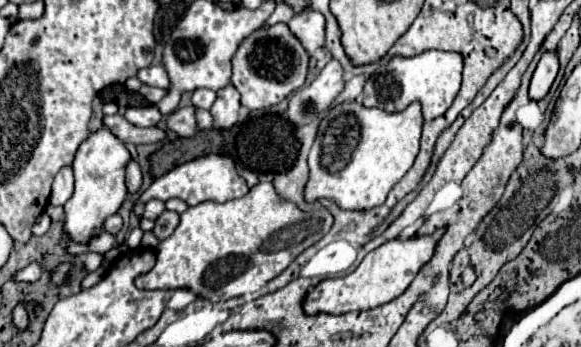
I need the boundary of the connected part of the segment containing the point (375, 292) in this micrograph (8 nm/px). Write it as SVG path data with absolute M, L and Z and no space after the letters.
M443 228L431 236L409 238L409 240L389 240L383 246L369 252L363 262L345 278L325 278L321 280L307 296L303 298L303 312L307 316L325 312L325 314L345 314L351 310L369 310L381 304L387 304L401 296L417 272L427 264L435 252L437 240L443 236Z

